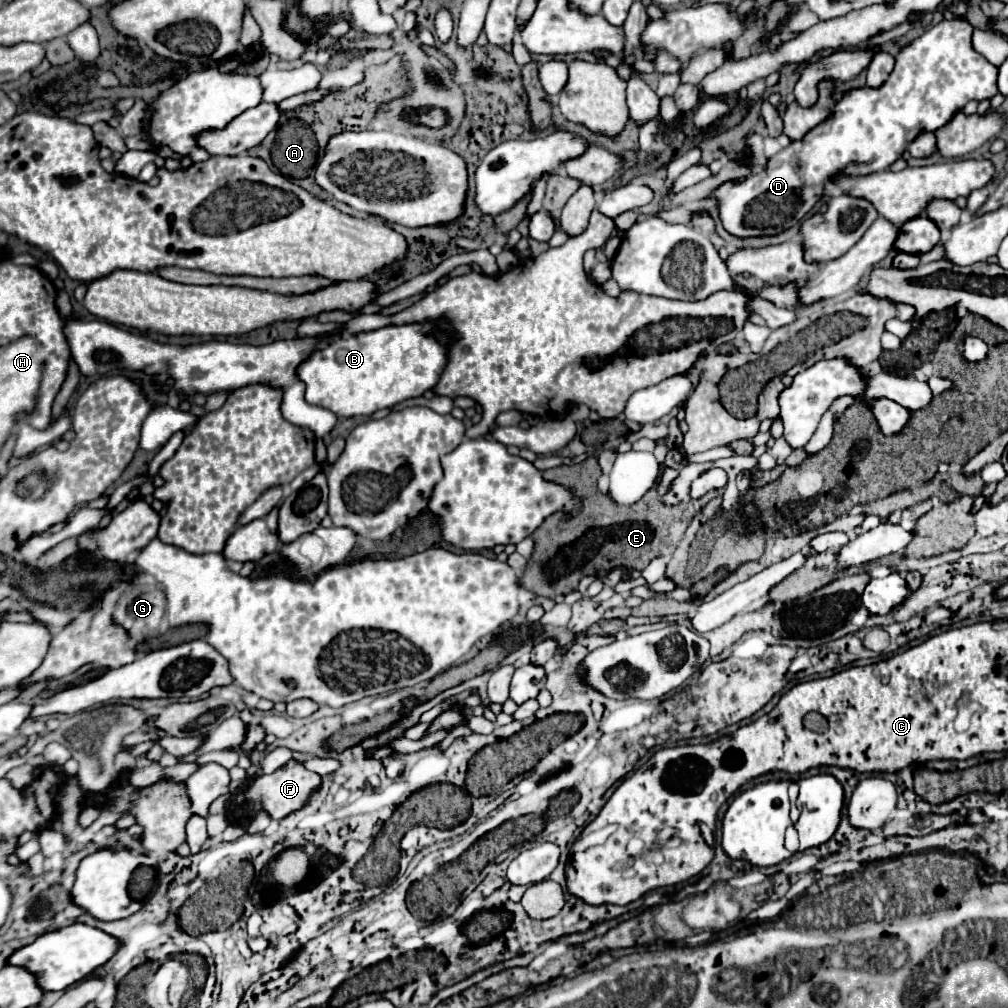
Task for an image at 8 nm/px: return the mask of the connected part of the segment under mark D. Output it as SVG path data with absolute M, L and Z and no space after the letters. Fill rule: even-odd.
M943 20L927 28L927 32L921 38L917 38L897 54L895 70L891 72L891 76L881 88L865 86L845 94L843 100L835 104L833 114L825 122L815 126L799 142L789 144L787 148L777 152L773 158L769 158L769 162L761 172L751 174L743 180L723 182L711 194L711 198L717 202L719 220L723 228L737 238L765 236L769 232L781 232L781 230L793 228L819 202L827 180L833 180L837 174L863 176L863 174L881 172L889 168L897 158L901 158L903 150L909 146L911 140L917 138L919 132L923 130L933 132L935 128L941 128L943 124L947 124L947 120L951 120L955 110L963 108L969 100L993 98L999 92L997 68L991 62L987 62L979 52L973 50L971 34L973 34L973 28L965 20L963 22Z

